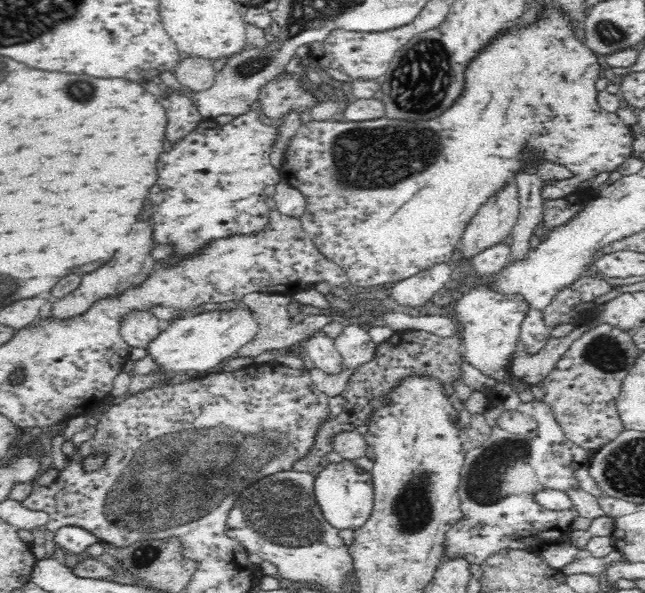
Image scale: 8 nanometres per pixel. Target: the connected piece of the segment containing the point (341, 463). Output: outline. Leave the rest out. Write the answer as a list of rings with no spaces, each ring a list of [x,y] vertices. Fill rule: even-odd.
[[[334,458],[321,473],[315,475],[313,492],[326,520],[343,534],[349,535],[356,528],[360,528],[372,514],[373,482],[369,467],[365,464]]]

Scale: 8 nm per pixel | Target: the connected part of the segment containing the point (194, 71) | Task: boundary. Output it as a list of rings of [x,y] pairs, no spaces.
[[[184,56],[171,77],[176,79],[180,87],[196,94],[209,90],[216,78],[217,67],[213,60]]]

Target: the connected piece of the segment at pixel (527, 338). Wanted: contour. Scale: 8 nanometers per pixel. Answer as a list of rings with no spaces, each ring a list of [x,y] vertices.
[[[529,308],[521,322],[520,339],[527,354],[536,354],[545,347],[546,341],[553,335],[553,330],[545,326],[543,313],[539,309]]]

